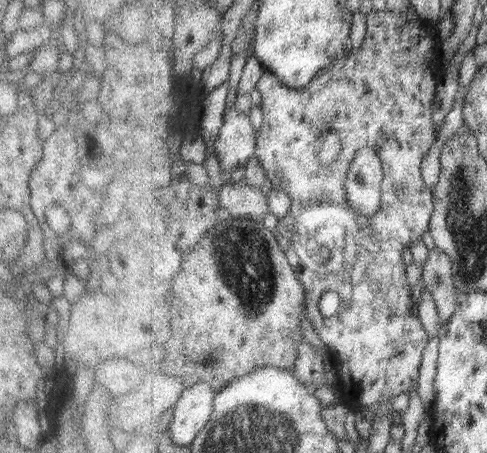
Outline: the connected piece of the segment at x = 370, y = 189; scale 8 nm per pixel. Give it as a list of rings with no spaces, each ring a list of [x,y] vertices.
[[[366,147],[357,154],[346,181],[349,201],[358,213],[374,214],[382,204],[382,183],[385,179],[378,153]]]

